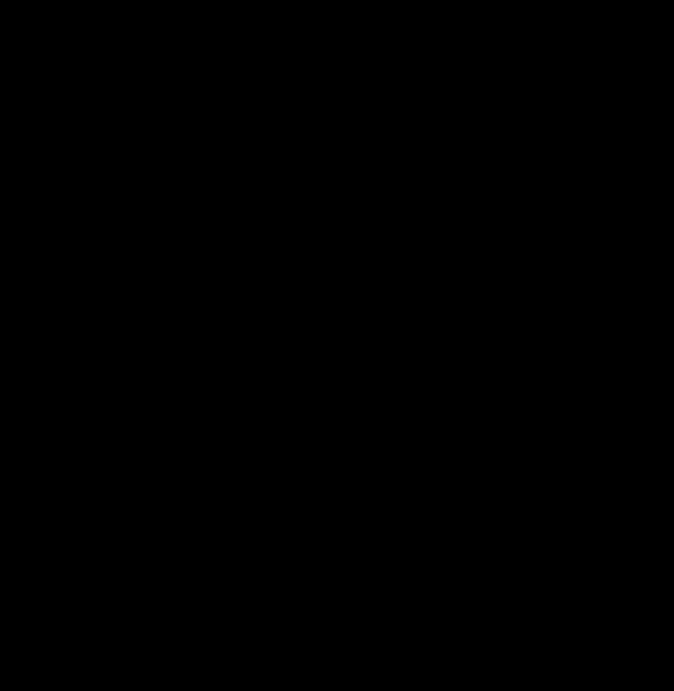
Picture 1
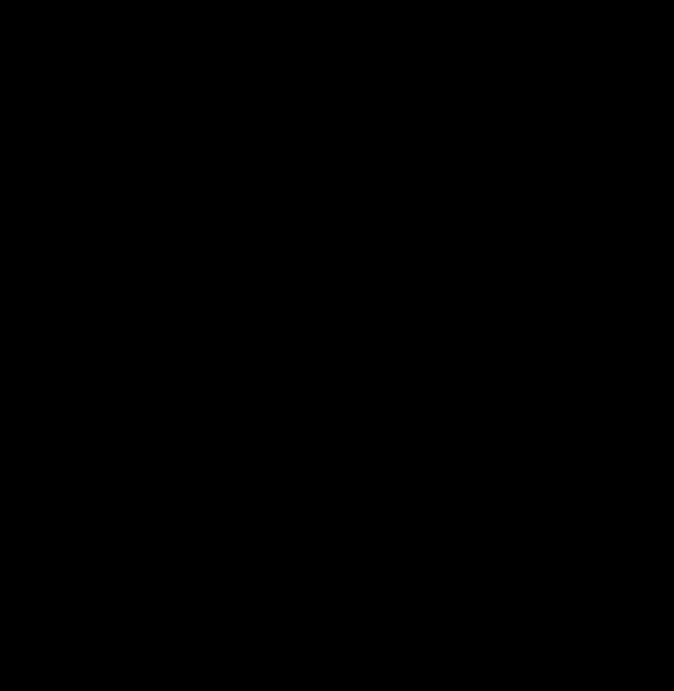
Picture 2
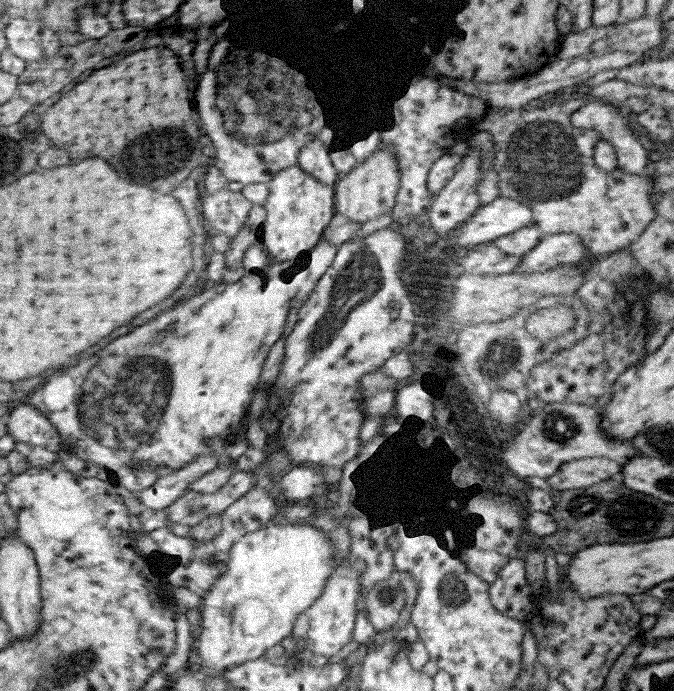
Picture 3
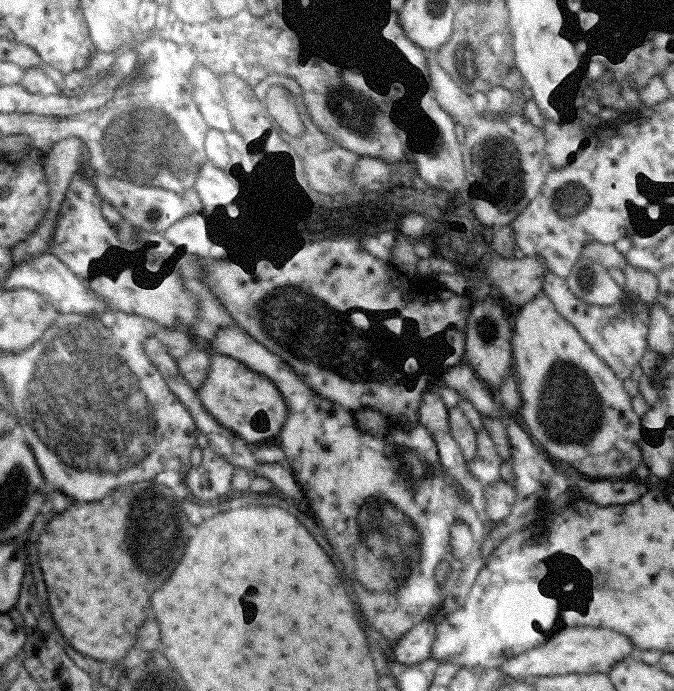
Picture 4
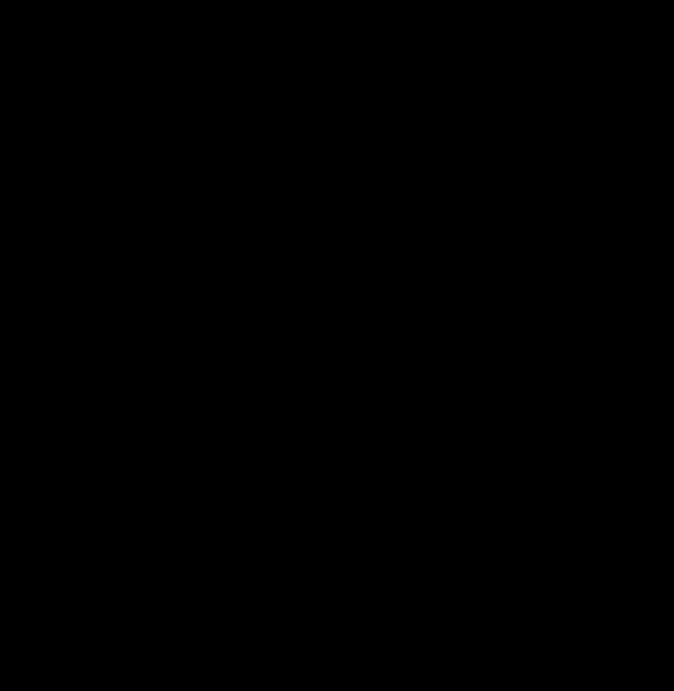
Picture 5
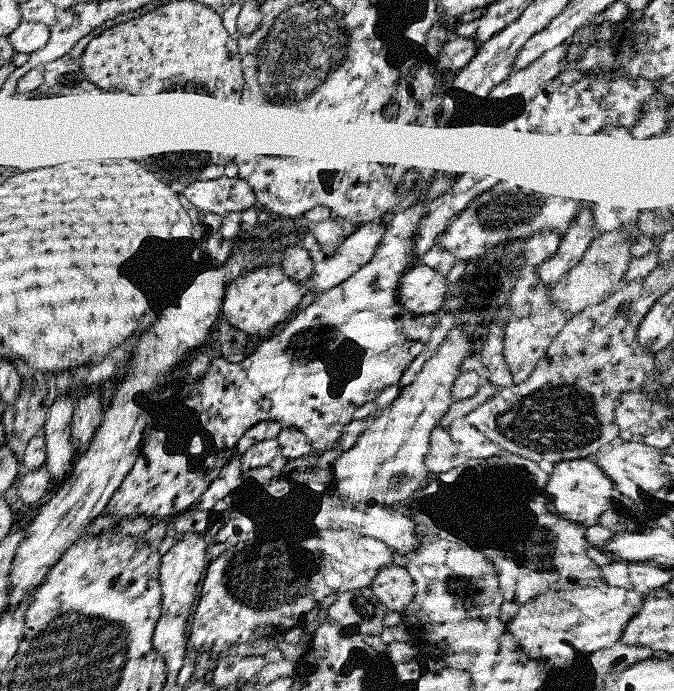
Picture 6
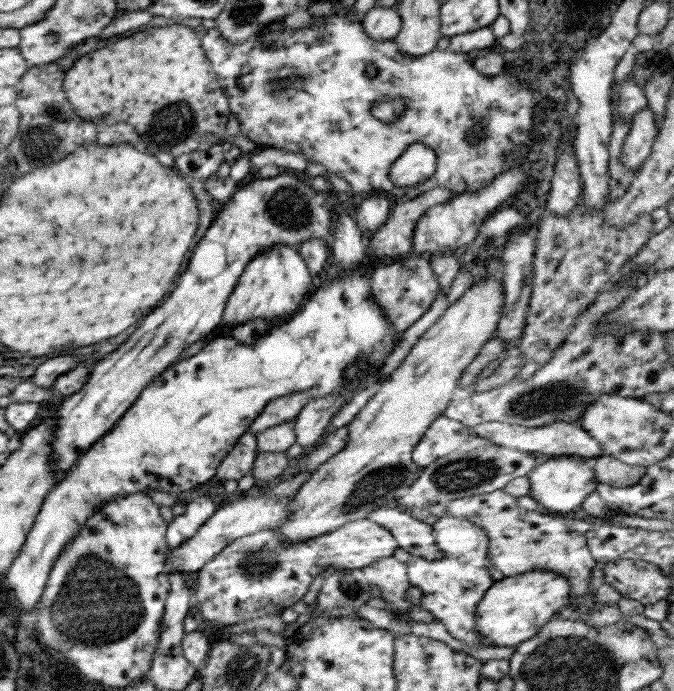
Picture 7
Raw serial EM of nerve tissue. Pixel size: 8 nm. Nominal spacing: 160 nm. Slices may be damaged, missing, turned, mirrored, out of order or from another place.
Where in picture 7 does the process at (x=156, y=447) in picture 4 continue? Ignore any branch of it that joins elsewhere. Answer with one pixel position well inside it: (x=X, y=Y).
(x=302, y=95)

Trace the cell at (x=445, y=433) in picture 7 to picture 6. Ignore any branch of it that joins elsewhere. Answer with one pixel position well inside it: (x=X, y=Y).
(x=442, y=454)

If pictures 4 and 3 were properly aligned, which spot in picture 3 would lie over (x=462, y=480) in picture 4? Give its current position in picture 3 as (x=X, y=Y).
(x=185, y=471)

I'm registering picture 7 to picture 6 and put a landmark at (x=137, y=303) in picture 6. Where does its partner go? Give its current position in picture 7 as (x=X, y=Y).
(x=145, y=302)

